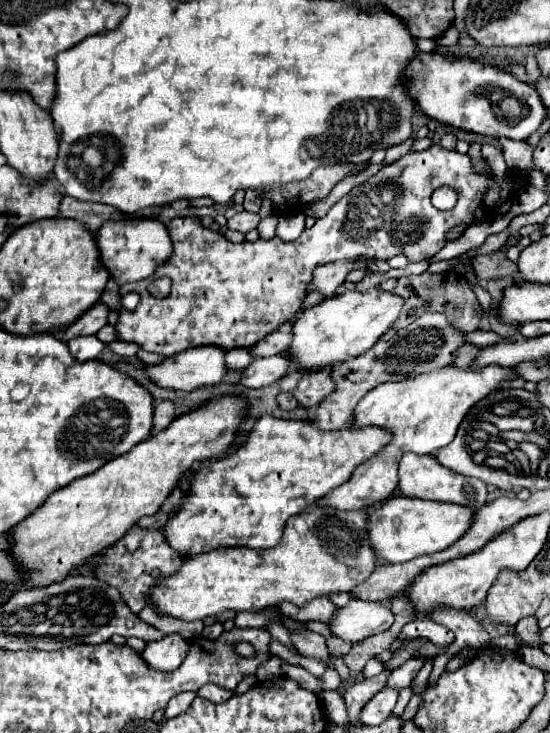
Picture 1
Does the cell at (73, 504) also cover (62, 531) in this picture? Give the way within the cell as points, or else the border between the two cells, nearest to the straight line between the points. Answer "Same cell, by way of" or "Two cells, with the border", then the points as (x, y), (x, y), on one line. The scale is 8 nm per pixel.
Same cell, by way of (74, 518)

